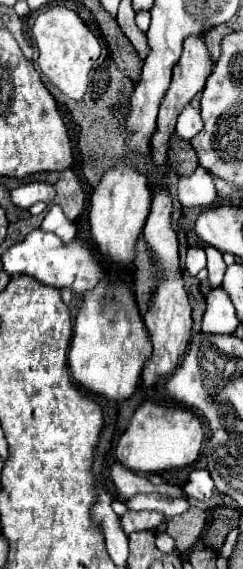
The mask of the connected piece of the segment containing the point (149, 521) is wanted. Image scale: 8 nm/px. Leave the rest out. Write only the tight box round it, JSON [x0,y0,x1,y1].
[121,510,165,534]

